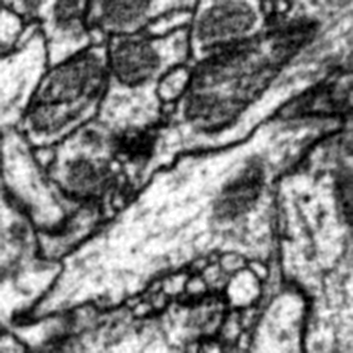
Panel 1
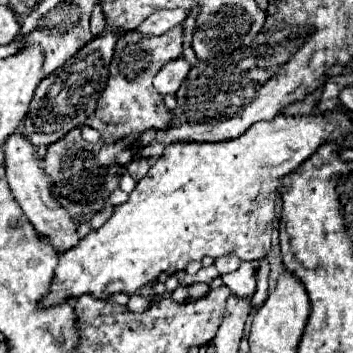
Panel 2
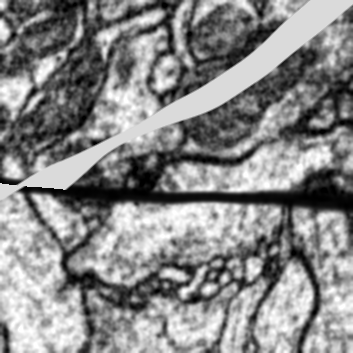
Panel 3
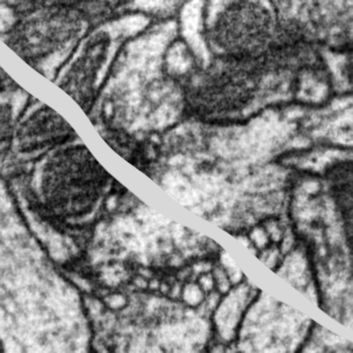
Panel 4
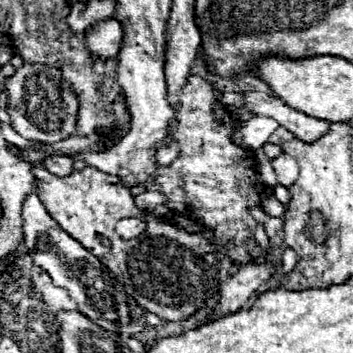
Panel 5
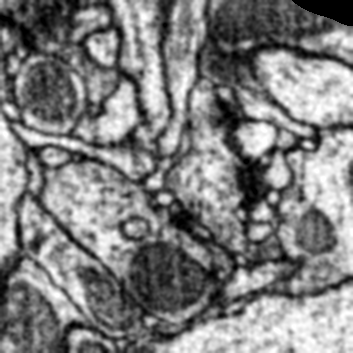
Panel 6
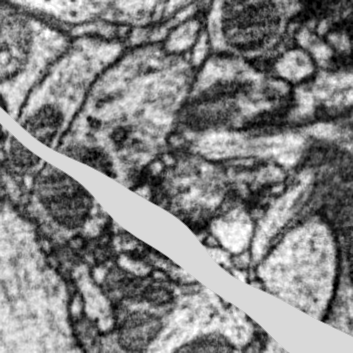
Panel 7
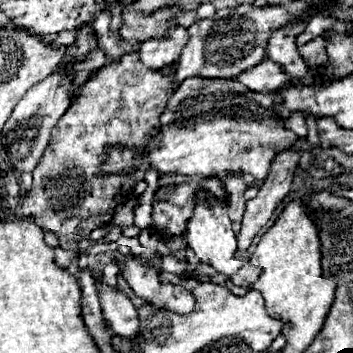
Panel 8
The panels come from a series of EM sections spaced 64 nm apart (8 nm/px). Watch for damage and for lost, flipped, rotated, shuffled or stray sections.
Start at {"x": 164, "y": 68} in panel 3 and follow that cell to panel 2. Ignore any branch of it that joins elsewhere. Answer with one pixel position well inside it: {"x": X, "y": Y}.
{"x": 169, "y": 80}

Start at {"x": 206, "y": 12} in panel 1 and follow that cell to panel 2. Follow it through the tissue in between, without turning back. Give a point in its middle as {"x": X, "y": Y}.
{"x": 229, "y": 18}

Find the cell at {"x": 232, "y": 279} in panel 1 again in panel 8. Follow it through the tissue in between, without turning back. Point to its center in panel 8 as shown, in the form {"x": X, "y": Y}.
{"x": 210, "y": 235}

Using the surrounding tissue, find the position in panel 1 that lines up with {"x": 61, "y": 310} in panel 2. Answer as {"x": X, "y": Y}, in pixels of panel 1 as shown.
{"x": 67, "y": 312}

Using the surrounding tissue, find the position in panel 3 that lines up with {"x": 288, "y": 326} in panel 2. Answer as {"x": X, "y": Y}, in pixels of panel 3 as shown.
{"x": 292, "y": 316}

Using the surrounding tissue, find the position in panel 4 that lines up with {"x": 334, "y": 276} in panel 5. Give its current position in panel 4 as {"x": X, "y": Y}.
{"x": 105, "y": 348}

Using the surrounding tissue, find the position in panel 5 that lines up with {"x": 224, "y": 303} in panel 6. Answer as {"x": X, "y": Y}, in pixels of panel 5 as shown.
{"x": 231, "y": 302}

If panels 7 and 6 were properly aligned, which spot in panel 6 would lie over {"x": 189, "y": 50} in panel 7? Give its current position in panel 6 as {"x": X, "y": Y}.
{"x": 67, "y": 155}

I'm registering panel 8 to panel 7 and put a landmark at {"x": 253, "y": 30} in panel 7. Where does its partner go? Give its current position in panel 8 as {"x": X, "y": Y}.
{"x": 233, "y": 48}

